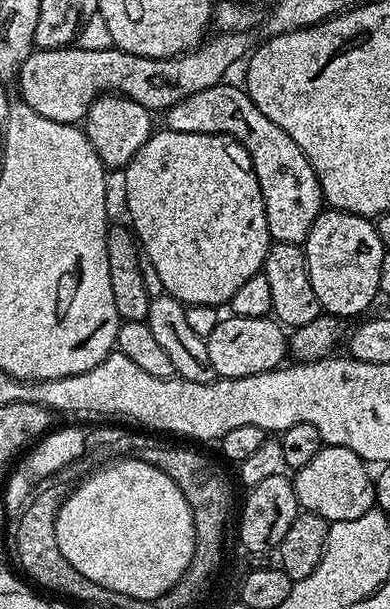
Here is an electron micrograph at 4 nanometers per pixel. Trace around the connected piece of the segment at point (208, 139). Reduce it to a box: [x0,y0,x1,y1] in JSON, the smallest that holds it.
[122,130,273,306]

